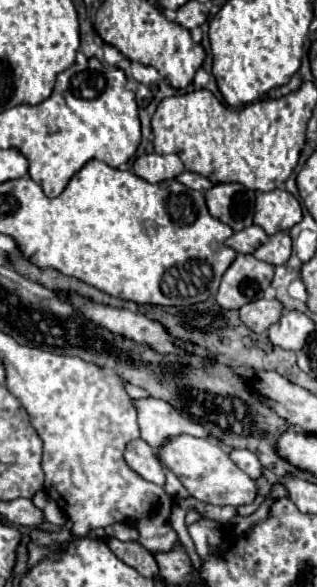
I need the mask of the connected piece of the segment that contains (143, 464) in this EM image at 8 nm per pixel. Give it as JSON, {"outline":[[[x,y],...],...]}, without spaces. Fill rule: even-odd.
{"outline":[[[135,439],[127,445],[125,461],[143,479],[165,485],[165,467],[163,463],[159,463],[159,455],[155,453],[155,449],[149,443],[143,443],[143,439]]]}

